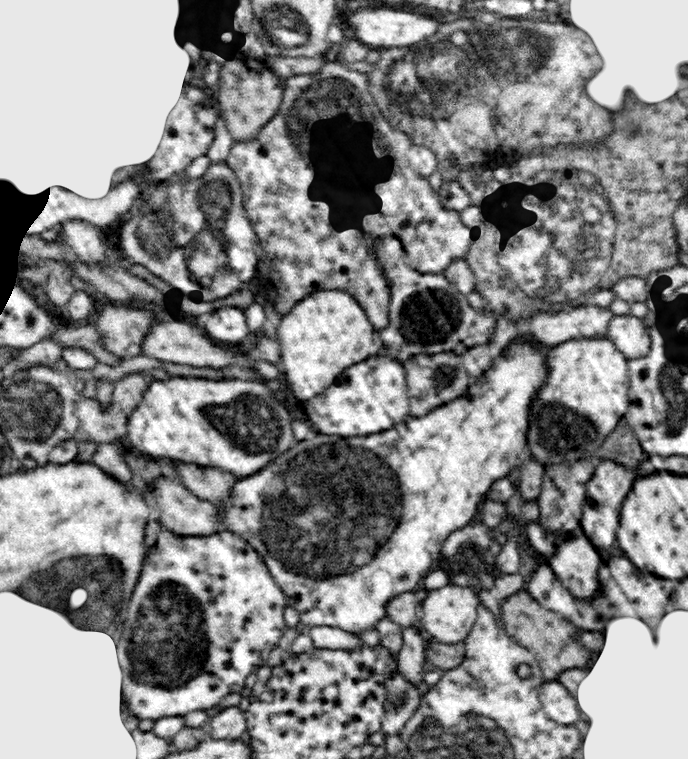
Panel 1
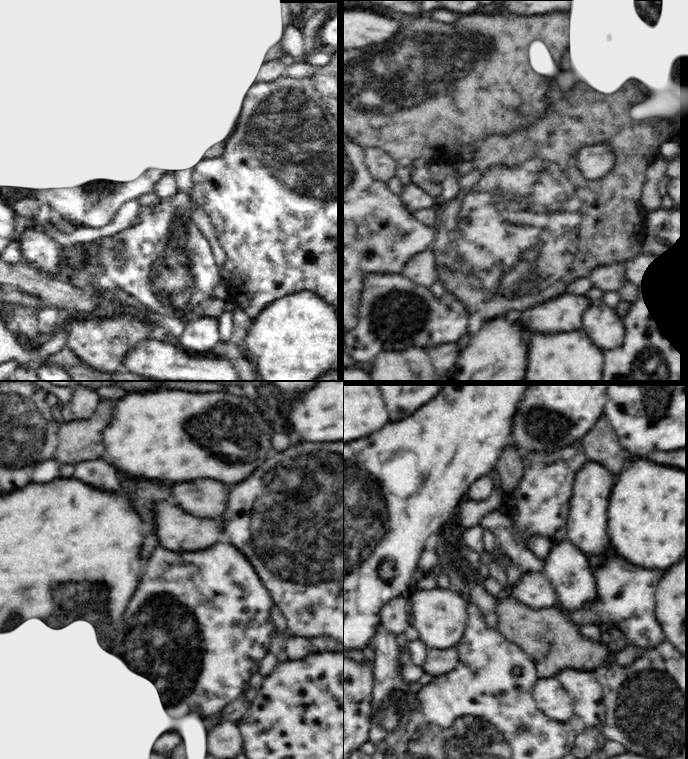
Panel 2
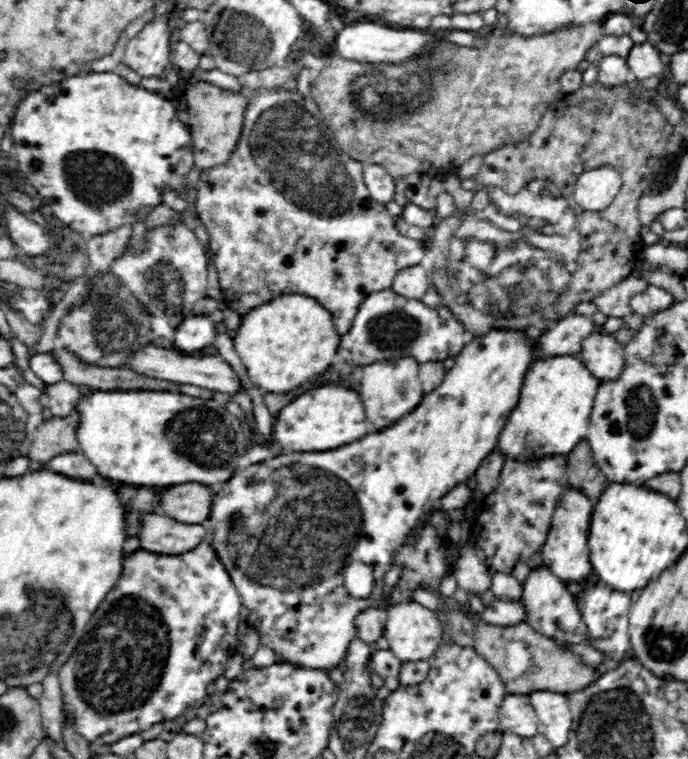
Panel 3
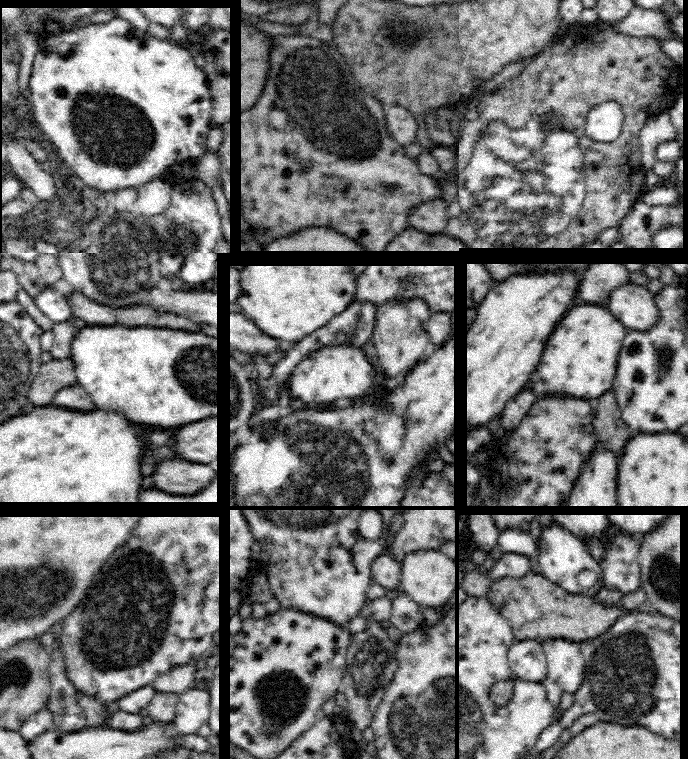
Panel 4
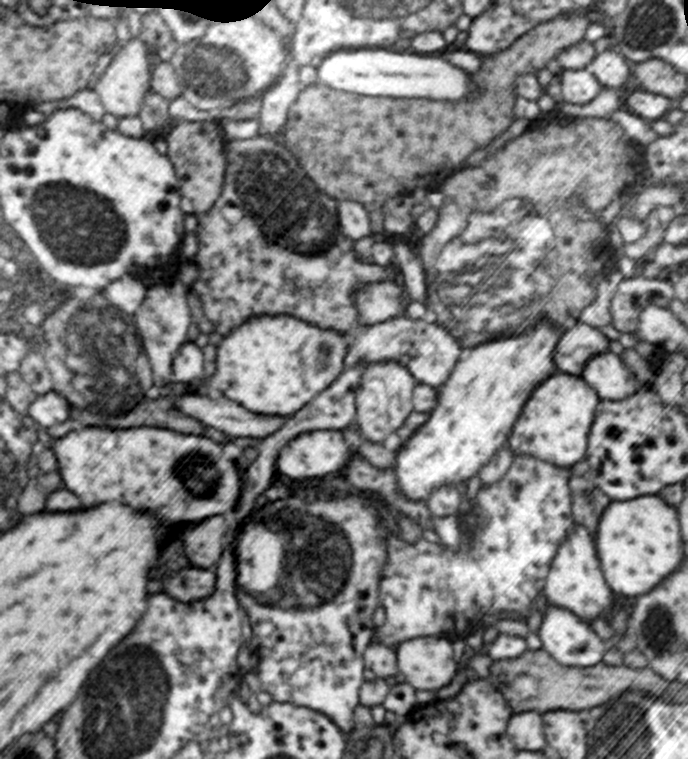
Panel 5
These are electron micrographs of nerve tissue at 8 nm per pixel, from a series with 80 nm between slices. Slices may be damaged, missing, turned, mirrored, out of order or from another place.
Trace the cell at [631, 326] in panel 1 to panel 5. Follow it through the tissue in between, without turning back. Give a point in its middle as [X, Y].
[608, 375]

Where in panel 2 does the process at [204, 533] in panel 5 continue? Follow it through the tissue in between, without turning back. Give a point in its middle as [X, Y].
[205, 497]

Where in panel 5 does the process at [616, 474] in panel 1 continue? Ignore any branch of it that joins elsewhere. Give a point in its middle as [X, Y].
[574, 581]

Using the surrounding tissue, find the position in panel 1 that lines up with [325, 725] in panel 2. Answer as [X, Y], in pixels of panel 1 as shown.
[328, 720]

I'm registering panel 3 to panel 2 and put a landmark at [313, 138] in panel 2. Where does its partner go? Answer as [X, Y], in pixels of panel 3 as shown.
[312, 146]

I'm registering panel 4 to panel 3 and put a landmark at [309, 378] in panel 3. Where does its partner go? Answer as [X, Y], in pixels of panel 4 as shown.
[318, 330]

